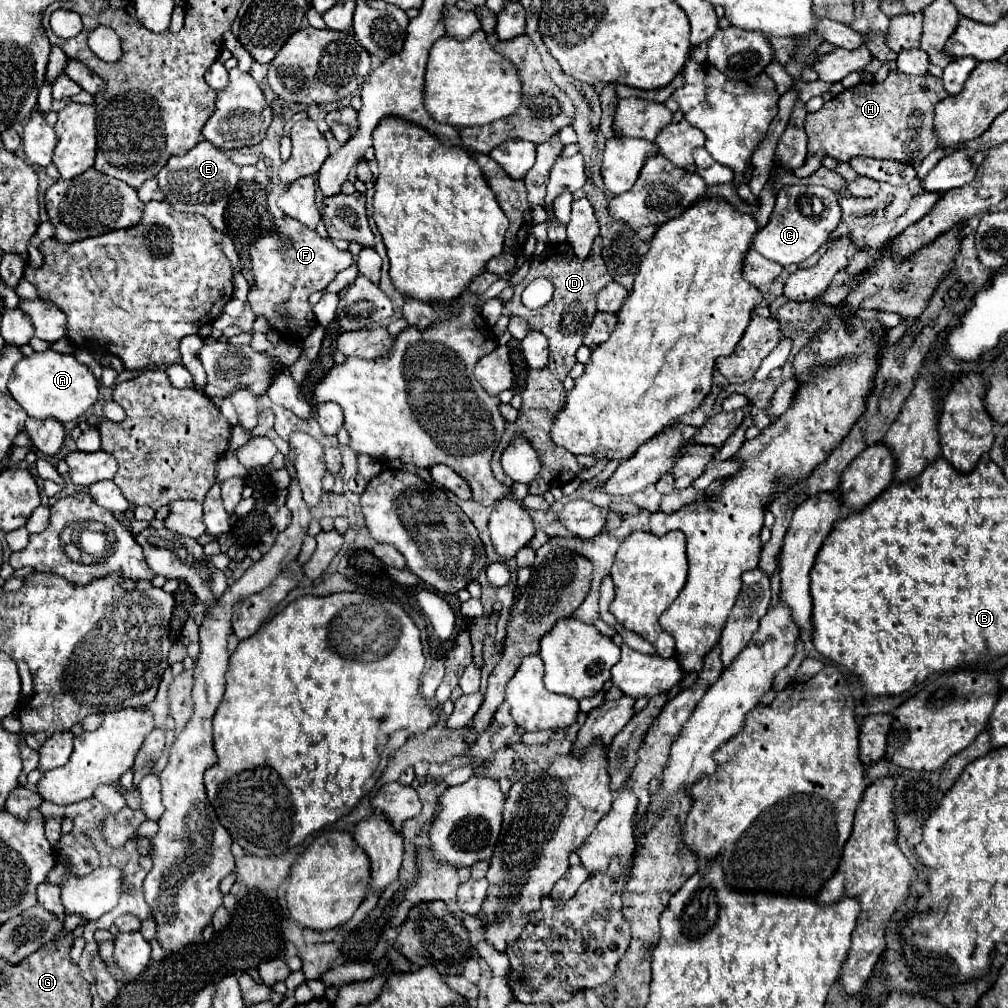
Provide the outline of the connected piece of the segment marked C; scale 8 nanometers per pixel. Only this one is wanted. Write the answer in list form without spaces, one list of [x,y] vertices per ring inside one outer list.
[[[816,185],[784,187],[776,195],[776,205],[768,225],[756,233],[752,247],[766,259],[776,261],[780,265],[790,265],[790,263],[798,265],[828,241],[830,233],[840,225],[840,215],[842,209],[832,189],[816,187]]]

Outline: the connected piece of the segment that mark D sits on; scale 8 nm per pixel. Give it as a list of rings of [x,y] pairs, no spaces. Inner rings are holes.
[[[598,237],[596,241],[598,245],[592,247],[592,253],[588,259],[578,259],[574,255],[574,249],[568,243],[548,243],[546,249],[536,255],[530,263],[530,271],[524,277],[522,283],[518,283],[514,287],[514,297],[512,301],[504,303],[504,307],[512,313],[518,315],[522,319],[528,321],[530,329],[540,331],[542,335],[546,335],[548,343],[550,343],[550,363],[546,369],[542,371],[530,371],[528,379],[526,379],[526,389],[520,393],[522,395],[522,407],[520,407],[520,415],[518,421],[506,425],[506,435],[500,443],[500,447],[496,451],[504,451],[512,439],[516,437],[524,437],[526,441],[532,443],[532,447],[538,453],[540,459],[540,473],[538,477],[530,483],[530,493],[534,495],[544,495],[546,491],[552,489],[552,485],[562,487],[566,481],[578,477],[584,469],[576,463],[576,457],[572,453],[568,453],[566,449],[558,447],[552,443],[550,439],[550,427],[552,427],[552,417],[558,417],[558,411],[564,405],[564,397],[566,397],[566,389],[564,389],[564,379],[568,375],[568,371],[572,369],[572,365],[576,363],[576,349],[582,345],[584,333],[590,327],[594,315],[596,315],[596,295],[602,287],[606,287],[612,277],[602,261],[602,239]],[[536,277],[544,277],[550,279],[554,285],[554,297],[548,305],[540,307],[540,309],[528,309],[524,307],[524,303],[520,301],[522,291],[526,289],[526,285],[530,281],[534,281]],[[538,401],[544,403],[538,409]]]

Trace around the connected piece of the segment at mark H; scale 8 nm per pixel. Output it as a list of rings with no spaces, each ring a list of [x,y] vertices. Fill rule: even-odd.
[[[900,71],[890,73],[884,83],[860,83],[854,89],[846,89],[840,95],[826,101],[820,111],[806,115],[804,129],[808,133],[810,155],[816,153],[818,149],[824,149],[828,151],[830,157],[838,161],[850,161],[852,157],[864,155],[864,157],[876,157],[876,159],[894,159],[894,161],[902,161],[918,167],[924,161],[924,157],[938,147],[932,121],[934,121],[934,107],[944,97],[948,97],[948,93],[942,87],[942,79],[934,75],[914,77]]]

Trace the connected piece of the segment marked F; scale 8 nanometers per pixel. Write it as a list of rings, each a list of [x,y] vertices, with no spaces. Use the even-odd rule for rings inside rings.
[[[284,217],[276,231],[260,237],[250,247],[250,261],[254,285],[248,291],[248,301],[252,305],[252,311],[254,315],[264,317],[270,327],[280,331],[280,335],[288,341],[306,339],[318,325],[308,297],[314,291],[324,291],[338,271],[354,263],[350,251],[334,247],[330,239],[322,239],[316,231],[290,217]],[[278,305],[284,305],[286,313],[278,313]]]

